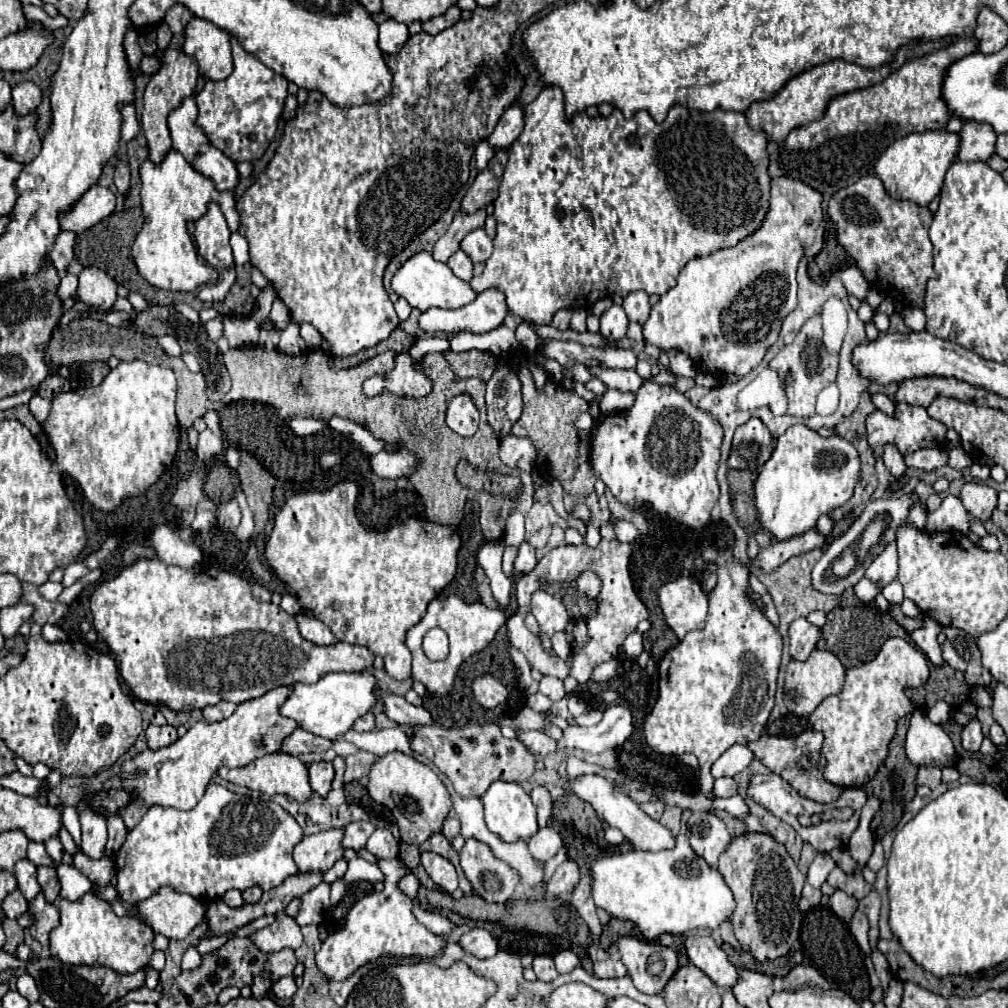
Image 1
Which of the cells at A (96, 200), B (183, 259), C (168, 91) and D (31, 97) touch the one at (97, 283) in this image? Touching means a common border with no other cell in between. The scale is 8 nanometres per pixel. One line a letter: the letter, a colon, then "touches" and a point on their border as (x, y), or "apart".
A: apart
B: apart
C: apart
D: apart

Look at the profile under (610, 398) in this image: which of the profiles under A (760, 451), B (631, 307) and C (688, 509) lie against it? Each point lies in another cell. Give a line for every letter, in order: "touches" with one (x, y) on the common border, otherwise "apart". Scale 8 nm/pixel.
A: apart
B: apart
C: touches (624, 409)

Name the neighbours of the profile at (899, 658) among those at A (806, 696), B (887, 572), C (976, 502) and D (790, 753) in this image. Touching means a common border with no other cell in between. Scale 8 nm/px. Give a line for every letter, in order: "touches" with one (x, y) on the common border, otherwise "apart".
A: touches (831, 695)
B: apart
C: apart
D: touches (826, 760)

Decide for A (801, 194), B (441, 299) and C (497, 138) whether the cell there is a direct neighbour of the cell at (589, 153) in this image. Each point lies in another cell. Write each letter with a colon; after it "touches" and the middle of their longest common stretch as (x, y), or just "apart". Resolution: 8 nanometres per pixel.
A: touches (725, 247)
B: touches (472, 287)
C: touches (521, 130)

